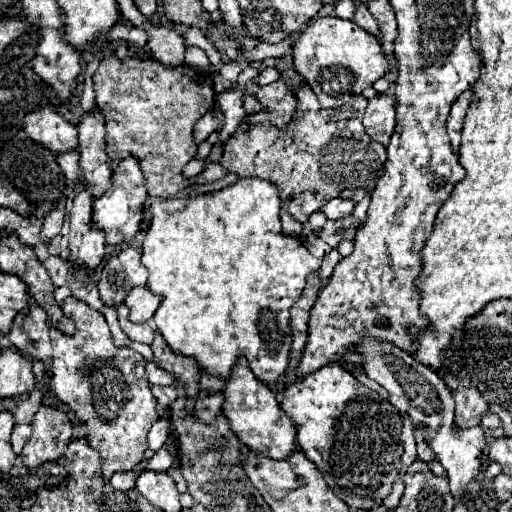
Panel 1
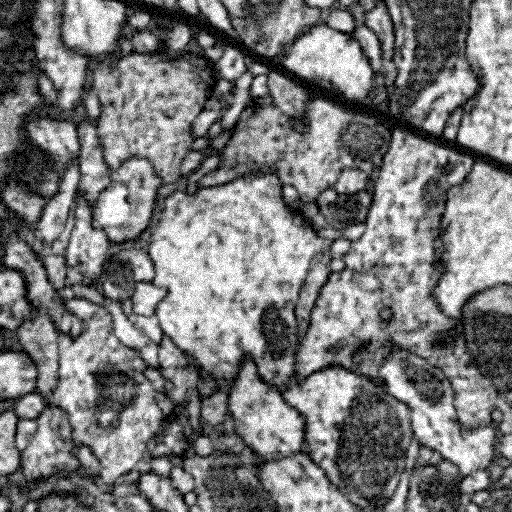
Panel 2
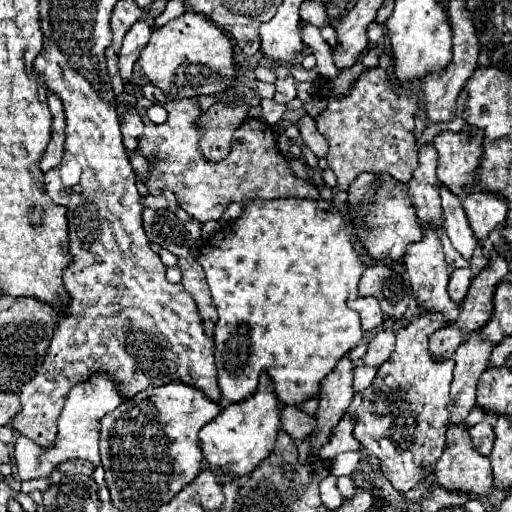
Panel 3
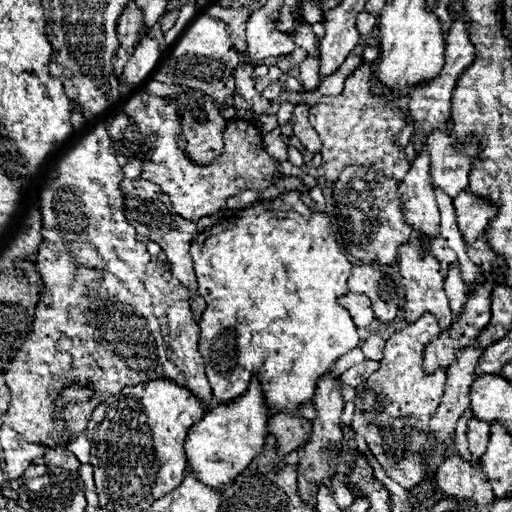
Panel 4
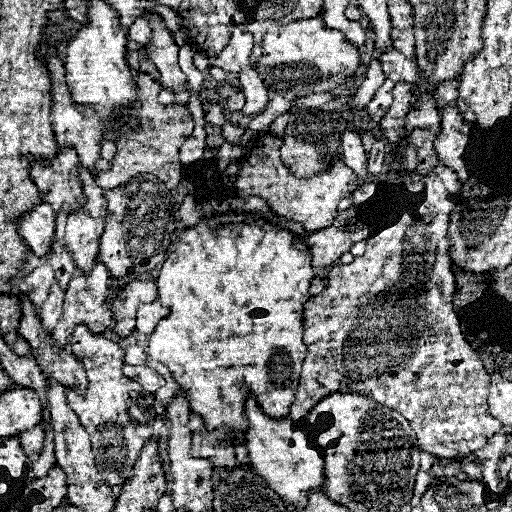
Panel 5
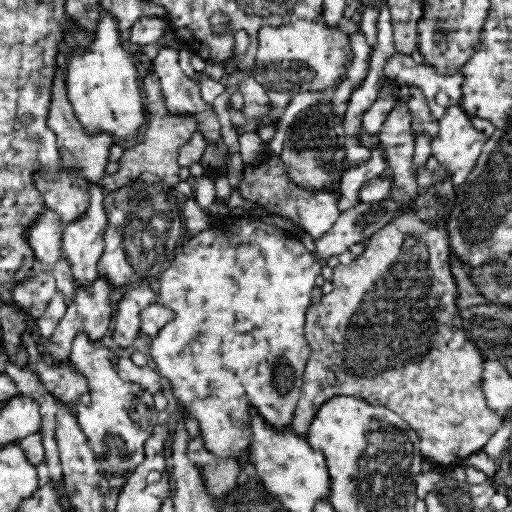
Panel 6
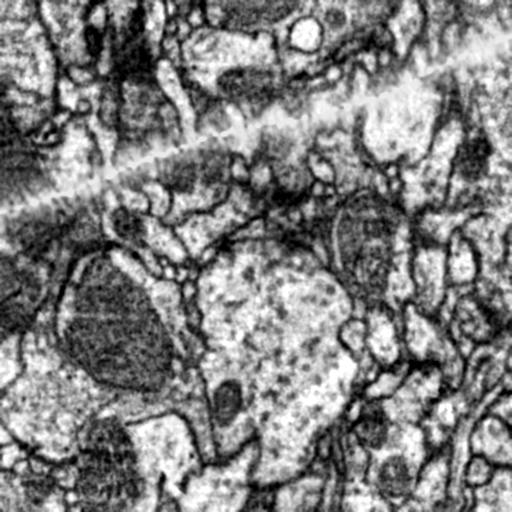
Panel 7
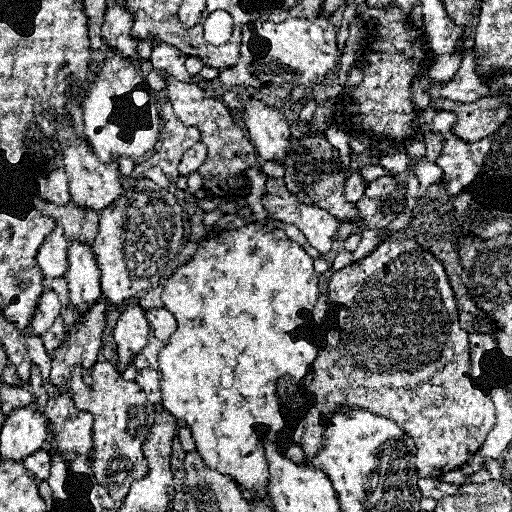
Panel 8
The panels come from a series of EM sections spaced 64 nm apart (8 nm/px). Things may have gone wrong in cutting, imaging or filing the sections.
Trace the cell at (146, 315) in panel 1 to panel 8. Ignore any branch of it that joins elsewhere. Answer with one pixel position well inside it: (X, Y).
(163, 323)

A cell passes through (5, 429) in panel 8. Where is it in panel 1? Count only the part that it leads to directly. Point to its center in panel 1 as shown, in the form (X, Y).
(11, 376)

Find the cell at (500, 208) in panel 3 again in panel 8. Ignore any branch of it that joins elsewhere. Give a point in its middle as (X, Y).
(53, 259)

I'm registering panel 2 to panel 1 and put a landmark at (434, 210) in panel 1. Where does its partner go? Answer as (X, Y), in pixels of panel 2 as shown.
(440, 193)

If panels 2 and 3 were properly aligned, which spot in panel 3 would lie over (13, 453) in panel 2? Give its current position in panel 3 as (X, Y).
(499, 456)

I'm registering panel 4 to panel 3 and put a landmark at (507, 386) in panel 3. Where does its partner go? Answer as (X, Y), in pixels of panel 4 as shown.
(504, 384)

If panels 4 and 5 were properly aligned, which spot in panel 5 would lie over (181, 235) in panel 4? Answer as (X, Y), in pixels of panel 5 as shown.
(321, 242)

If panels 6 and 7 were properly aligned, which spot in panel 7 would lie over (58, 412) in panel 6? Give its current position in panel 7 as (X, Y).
(454, 426)

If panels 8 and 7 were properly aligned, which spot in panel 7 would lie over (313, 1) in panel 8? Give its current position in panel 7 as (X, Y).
(213, 10)

